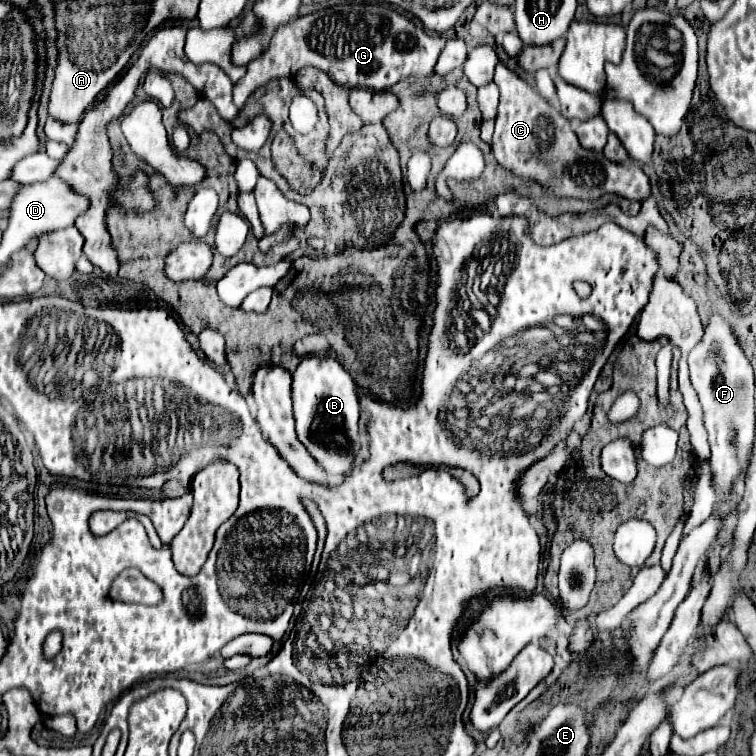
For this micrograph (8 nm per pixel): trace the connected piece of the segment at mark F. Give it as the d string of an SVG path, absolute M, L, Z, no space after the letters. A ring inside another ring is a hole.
M711 312L703 332L701 342L689 354L689 368L693 388L697 390L703 406L703 422L709 432L711 468L715 476L713 486L719 502L723 498L723 490L727 490L735 478L743 478L749 464L749 454L755 440L753 366L739 346L729 322L721 314Z

